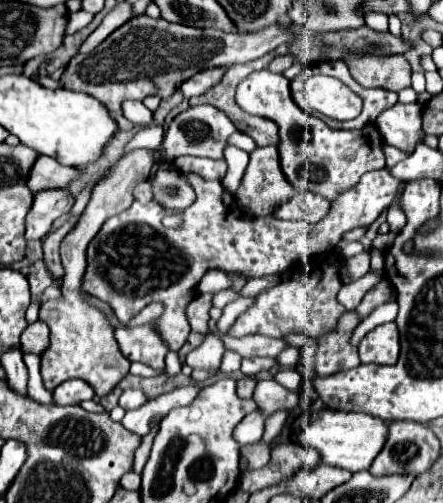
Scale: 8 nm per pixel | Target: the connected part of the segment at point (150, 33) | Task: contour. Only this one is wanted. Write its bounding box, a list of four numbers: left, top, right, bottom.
[60,16,288,130]

